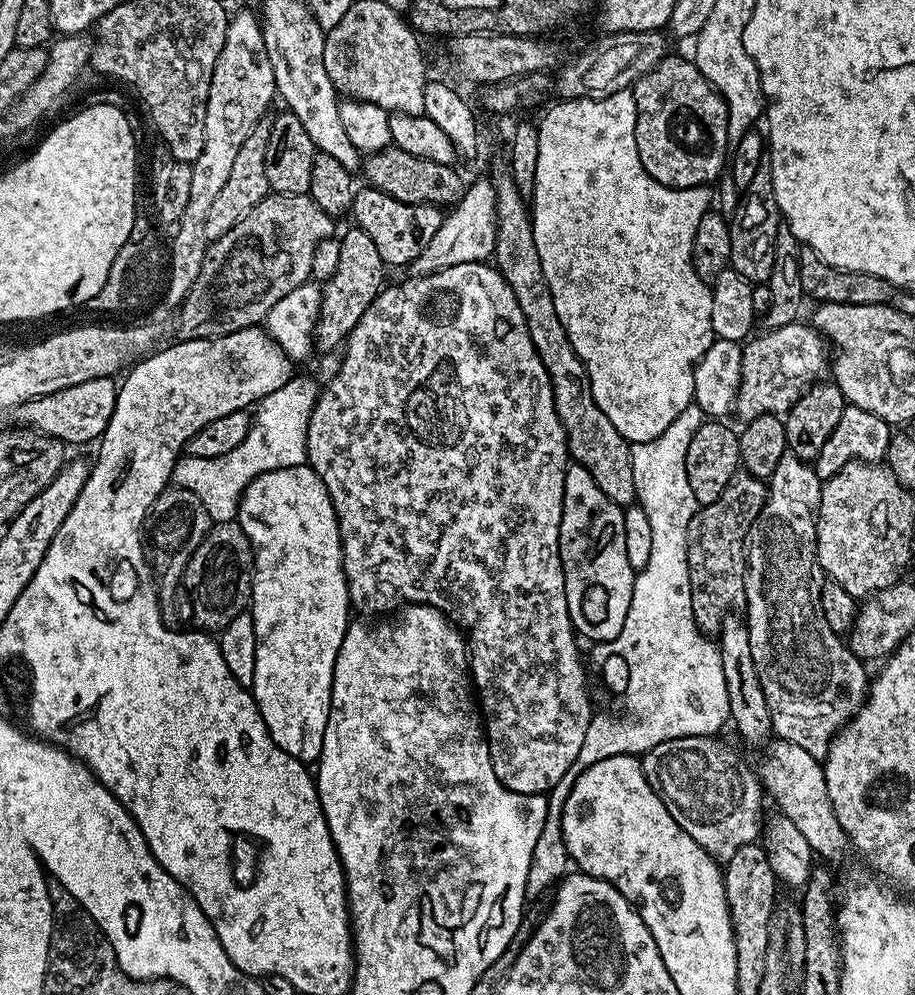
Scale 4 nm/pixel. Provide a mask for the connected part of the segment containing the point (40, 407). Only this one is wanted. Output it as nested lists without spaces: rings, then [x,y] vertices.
[[[113,377],[92,378],[78,385],[67,386],[57,393],[46,394],[36,400],[18,405],[10,412],[10,416],[28,430],[35,430],[42,436],[53,436],[63,440],[65,445],[88,444],[99,441],[103,436],[116,405],[118,384]]]

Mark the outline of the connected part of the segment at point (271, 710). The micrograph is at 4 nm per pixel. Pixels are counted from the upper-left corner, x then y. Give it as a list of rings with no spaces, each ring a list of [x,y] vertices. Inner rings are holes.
[[[307,463],[289,468],[279,468],[258,474],[246,486],[244,493],[240,495],[240,511],[238,513],[238,523],[240,529],[248,535],[254,549],[254,571],[252,574],[252,599],[250,601],[250,611],[254,630],[256,631],[256,657],[254,658],[254,682],[250,689],[256,698],[256,705],[266,722],[266,730],[270,730],[270,738],[286,754],[305,762],[319,761],[324,745],[324,735],[326,734],[326,722],[330,718],[332,709],[332,675],[334,674],[334,662],[338,658],[338,650],[342,646],[342,638],[346,634],[350,623],[350,605],[348,603],[348,579],[344,573],[344,555],[340,545],[340,527],[338,518],[334,510],[334,502],[322,482],[322,478]]]

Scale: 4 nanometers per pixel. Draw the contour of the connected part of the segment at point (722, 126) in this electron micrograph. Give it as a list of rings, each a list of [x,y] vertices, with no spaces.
[[[669,54],[631,89],[636,99],[636,145],[644,168],[656,172],[656,180],[668,180],[671,188],[699,188],[719,181],[730,156],[727,136],[727,104],[691,59]]]

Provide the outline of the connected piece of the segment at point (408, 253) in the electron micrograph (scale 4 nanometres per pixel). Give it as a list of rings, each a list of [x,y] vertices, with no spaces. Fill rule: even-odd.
[[[364,186],[352,199],[350,216],[351,219],[356,219],[353,220],[355,227],[370,234],[370,239],[374,241],[374,246],[378,246],[378,254],[384,259],[385,265],[408,266],[430,245],[430,238],[442,226],[445,213],[435,204],[407,204],[390,198],[378,188]]]

